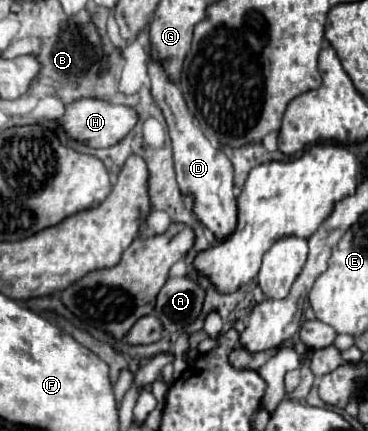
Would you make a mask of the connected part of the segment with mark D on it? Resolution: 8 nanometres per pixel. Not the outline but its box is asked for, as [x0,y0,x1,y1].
[149,61,237,239]

